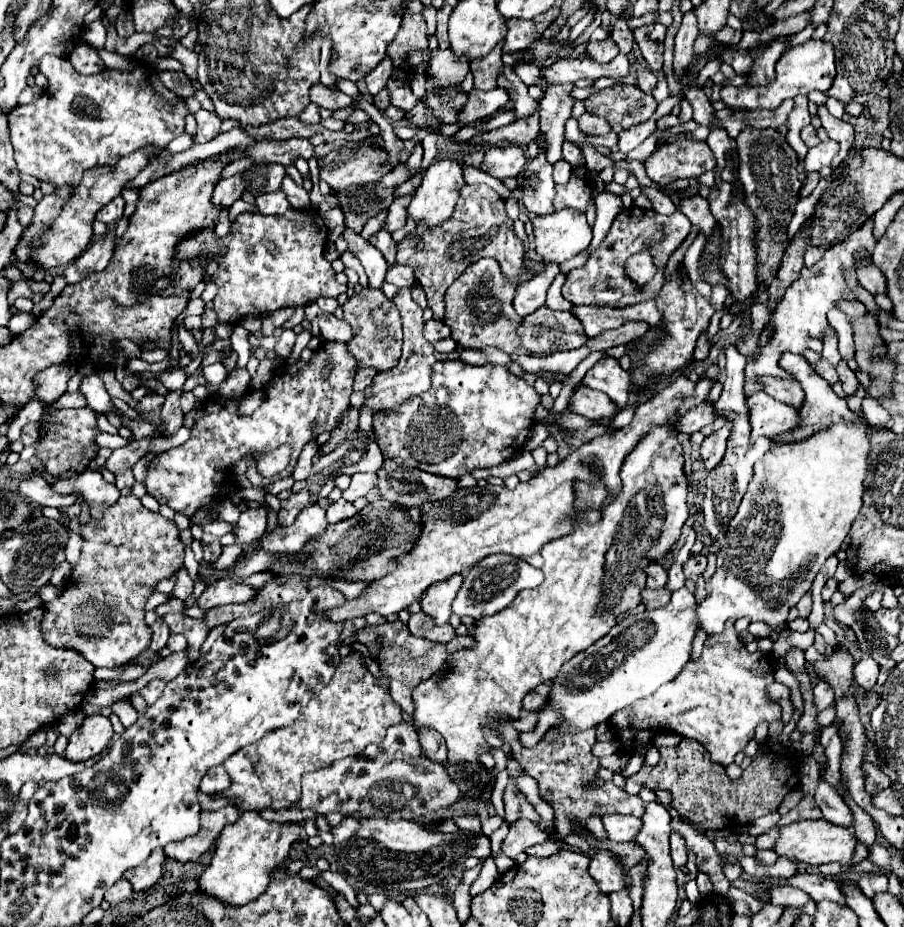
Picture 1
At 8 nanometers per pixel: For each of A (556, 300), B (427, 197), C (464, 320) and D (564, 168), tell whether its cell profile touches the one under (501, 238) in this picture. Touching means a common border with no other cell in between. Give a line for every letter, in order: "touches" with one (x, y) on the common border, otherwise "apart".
A: apart
B: touches (452, 213)
C: touches (469, 266)
D: apart

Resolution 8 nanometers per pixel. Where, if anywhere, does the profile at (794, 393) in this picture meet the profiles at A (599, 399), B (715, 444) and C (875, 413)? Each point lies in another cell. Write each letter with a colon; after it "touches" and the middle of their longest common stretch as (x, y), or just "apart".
A: apart
B: apart
C: apart

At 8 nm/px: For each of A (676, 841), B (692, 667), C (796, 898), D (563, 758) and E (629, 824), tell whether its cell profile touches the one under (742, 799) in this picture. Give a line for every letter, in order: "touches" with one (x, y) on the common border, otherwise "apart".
A: apart
B: touches (705, 749)
C: apart
D: touches (629, 792)
E: apart

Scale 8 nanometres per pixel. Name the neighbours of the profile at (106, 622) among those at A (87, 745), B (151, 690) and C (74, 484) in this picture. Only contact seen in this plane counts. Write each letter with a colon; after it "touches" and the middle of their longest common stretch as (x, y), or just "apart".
A: apart
B: apart
C: touches (105, 510)

